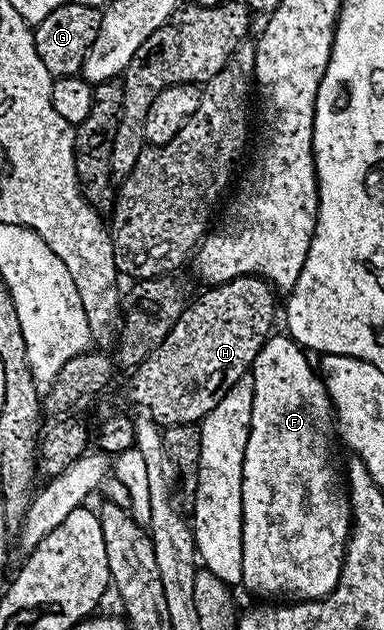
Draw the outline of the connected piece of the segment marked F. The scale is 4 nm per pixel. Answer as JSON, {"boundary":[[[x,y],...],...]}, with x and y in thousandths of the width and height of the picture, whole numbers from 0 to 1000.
{"boundary":[[[737,529],[708,530],[706,537],[695,540],[695,546],[680,554],[680,560],[669,560],[664,568],[664,579],[659,584],[659,600],[664,603],[664,641],[659,643],[659,656],[654,657],[654,686],[648,687],[648,700],[638,706],[638,732],[633,733],[633,924],[635,933],[646,932],[664,944],[758,944],[747,948],[766,948],[779,954],[797,954],[805,951],[844,951],[844,948],[862,940],[878,929],[878,922],[888,916],[888,903],[893,902],[893,883],[904,879],[904,851],[914,848],[914,821],[909,816],[909,798],[898,790],[898,773],[872,754],[852,756],[859,751],[862,741],[862,684],[867,690],[867,648],[862,644],[862,632],[852,627],[852,617],[841,611],[839,600],[826,594],[815,576],[807,576],[802,559],[781,551],[766,538],[750,535]]]}

